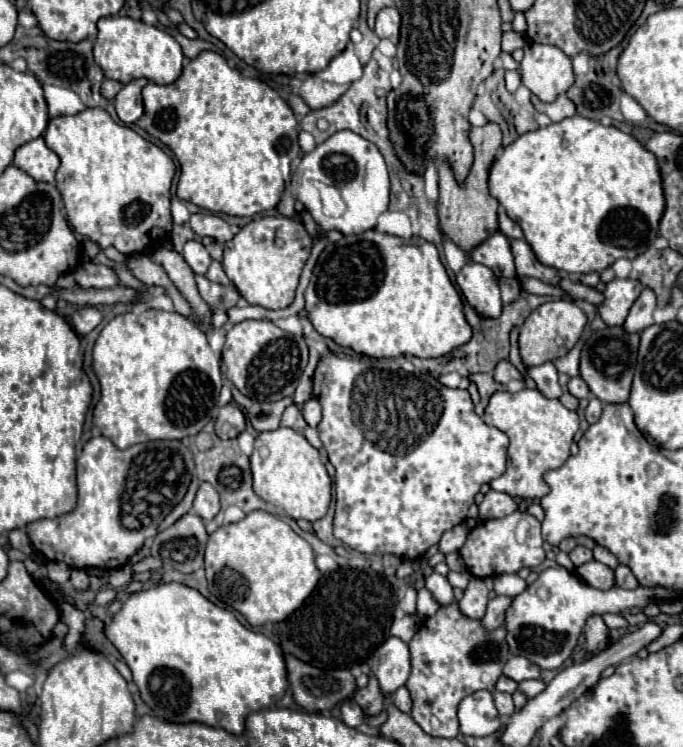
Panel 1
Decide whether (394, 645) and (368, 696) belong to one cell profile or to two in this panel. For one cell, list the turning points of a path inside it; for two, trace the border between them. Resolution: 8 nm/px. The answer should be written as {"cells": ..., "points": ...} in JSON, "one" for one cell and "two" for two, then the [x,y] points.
{"cells":"two","points":[[371,674],[373,674],[378,679],[381,691],[388,696]]}

